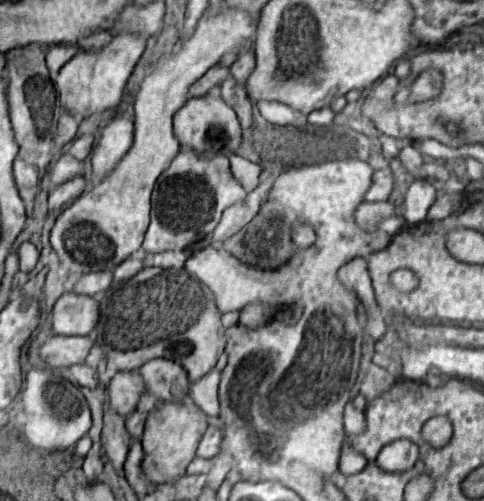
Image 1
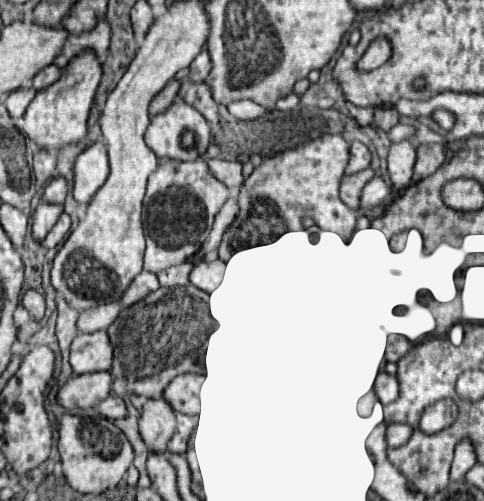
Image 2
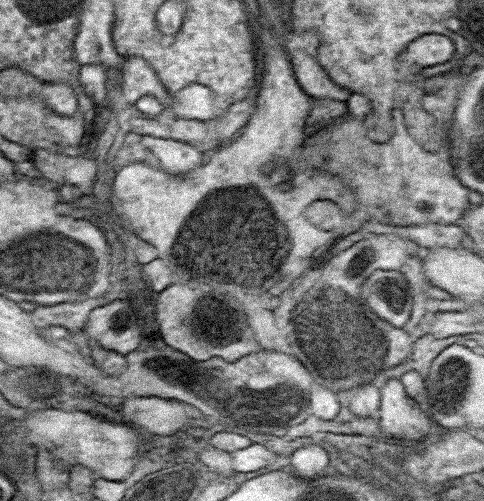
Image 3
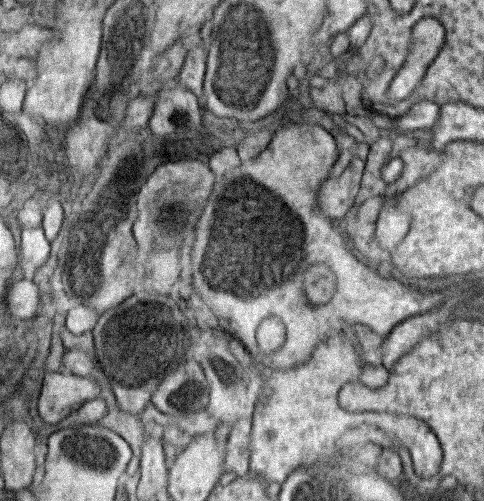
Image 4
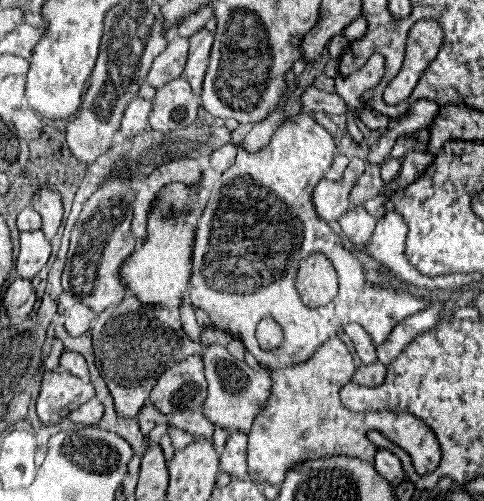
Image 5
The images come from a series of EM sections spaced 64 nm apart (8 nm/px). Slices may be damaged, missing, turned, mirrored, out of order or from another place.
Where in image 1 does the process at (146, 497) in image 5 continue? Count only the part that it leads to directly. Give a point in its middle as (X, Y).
(126, 390)

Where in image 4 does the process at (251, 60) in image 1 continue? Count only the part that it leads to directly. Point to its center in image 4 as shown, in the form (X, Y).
(192, 38)

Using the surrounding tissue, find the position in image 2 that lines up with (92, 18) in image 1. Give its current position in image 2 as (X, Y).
(43, 58)

